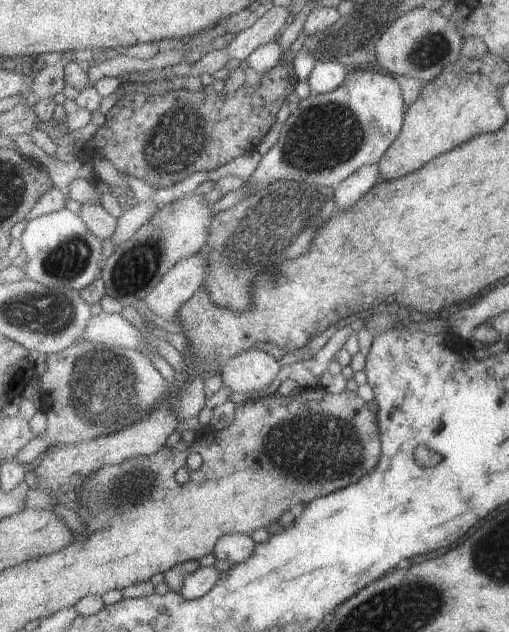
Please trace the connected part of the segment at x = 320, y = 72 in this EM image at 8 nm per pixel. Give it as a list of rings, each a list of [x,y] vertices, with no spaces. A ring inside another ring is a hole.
[[[319,61],[310,79],[312,94],[325,95],[337,91],[347,82],[349,74],[349,70],[340,61]]]

